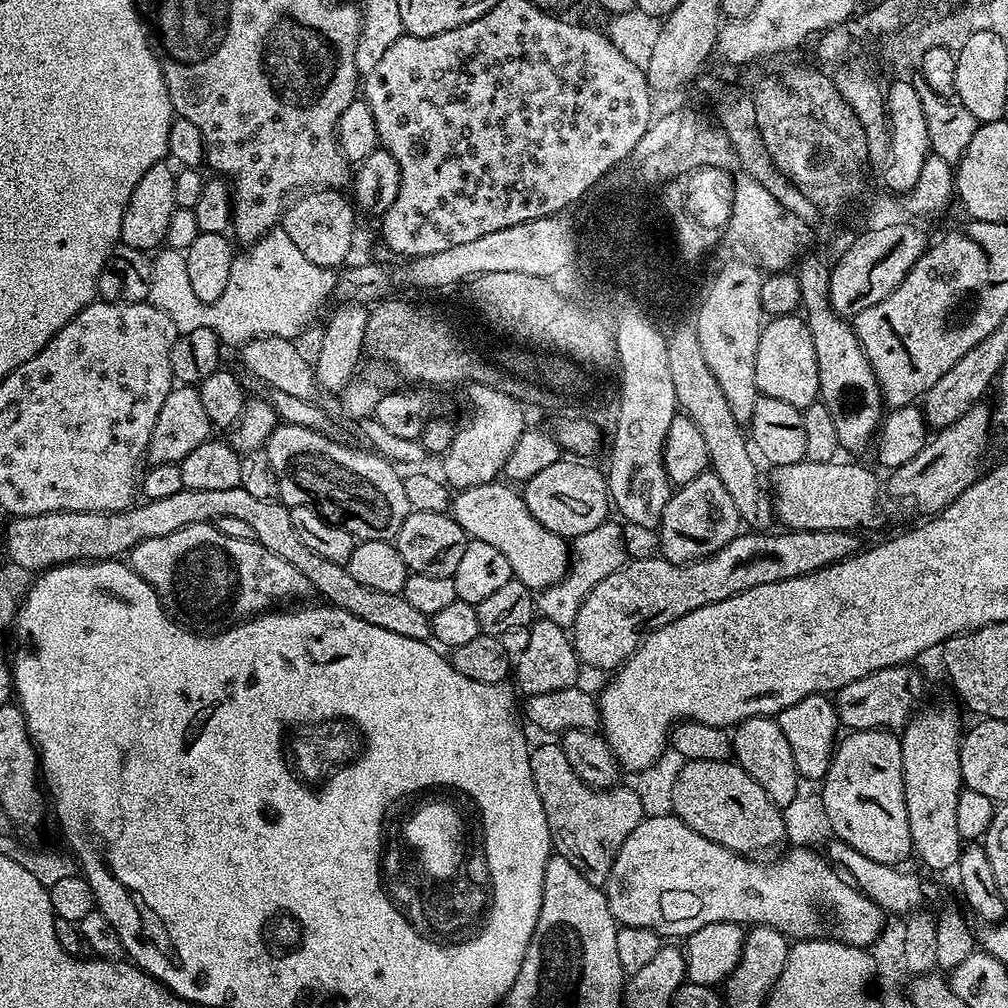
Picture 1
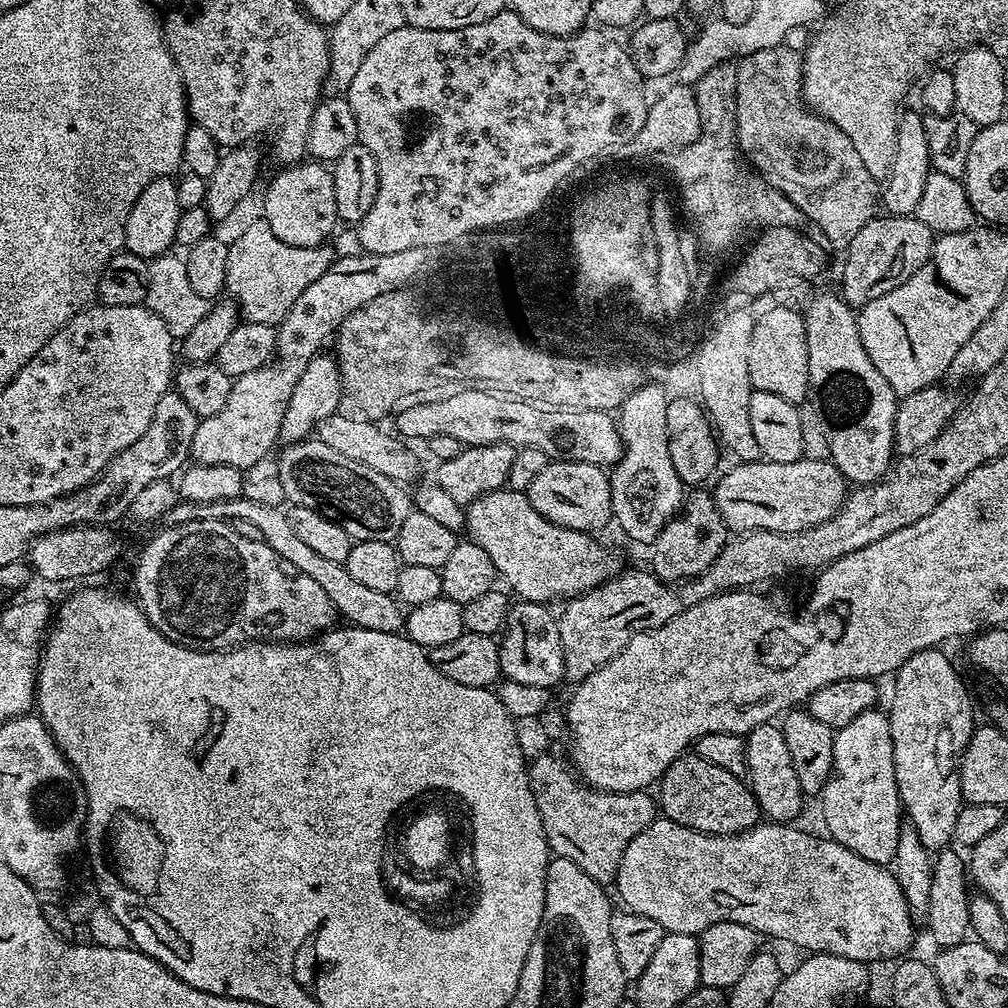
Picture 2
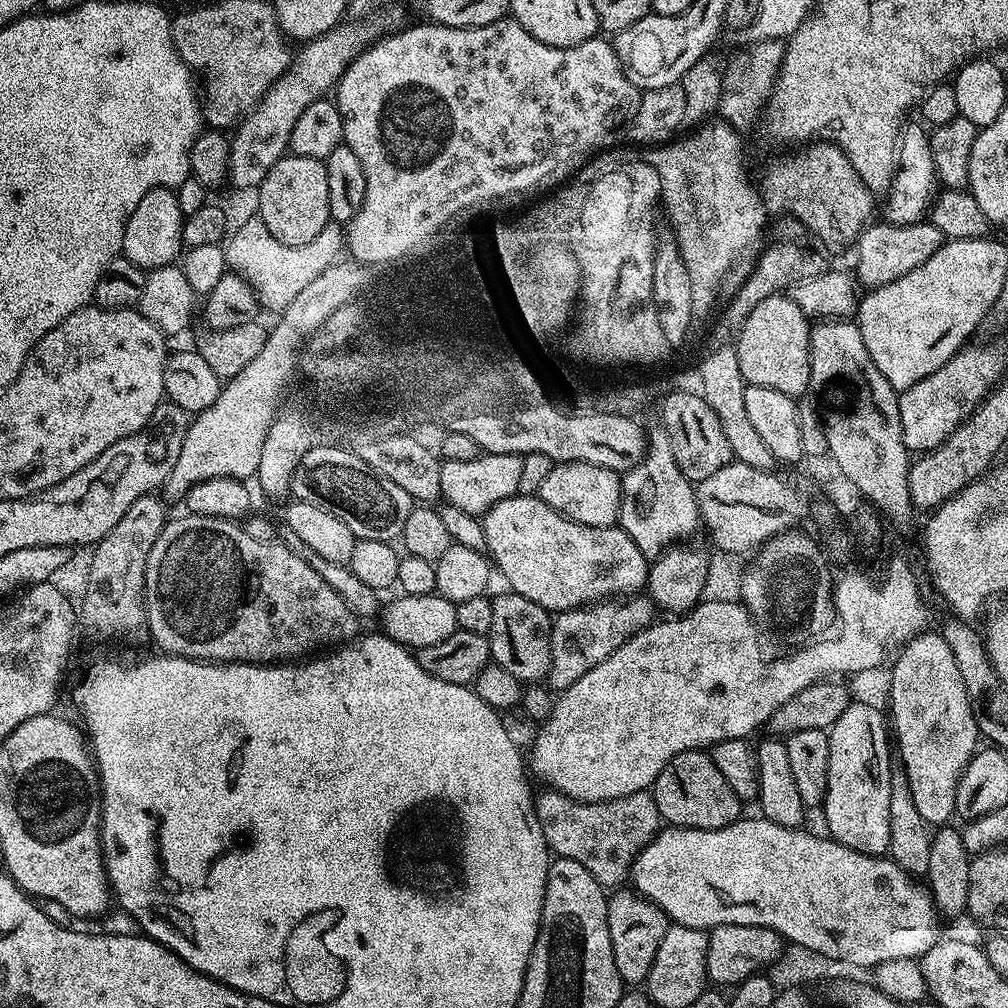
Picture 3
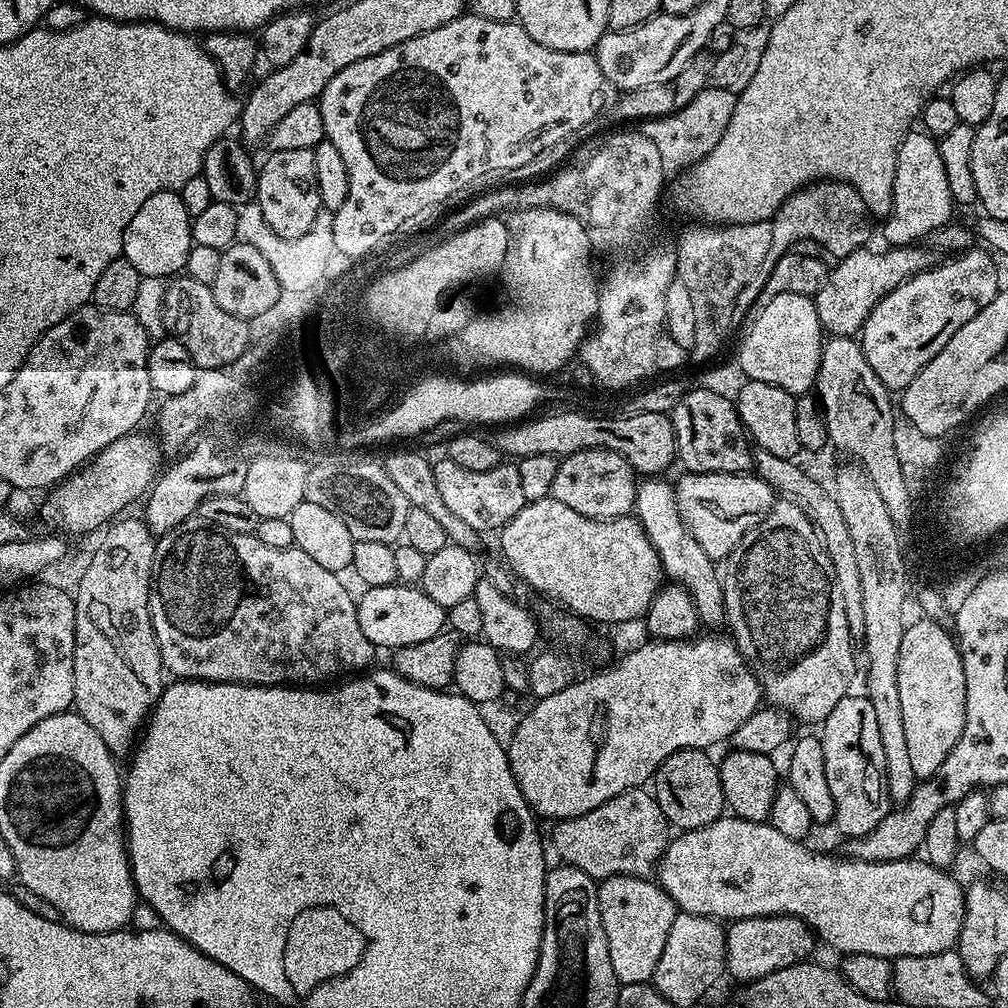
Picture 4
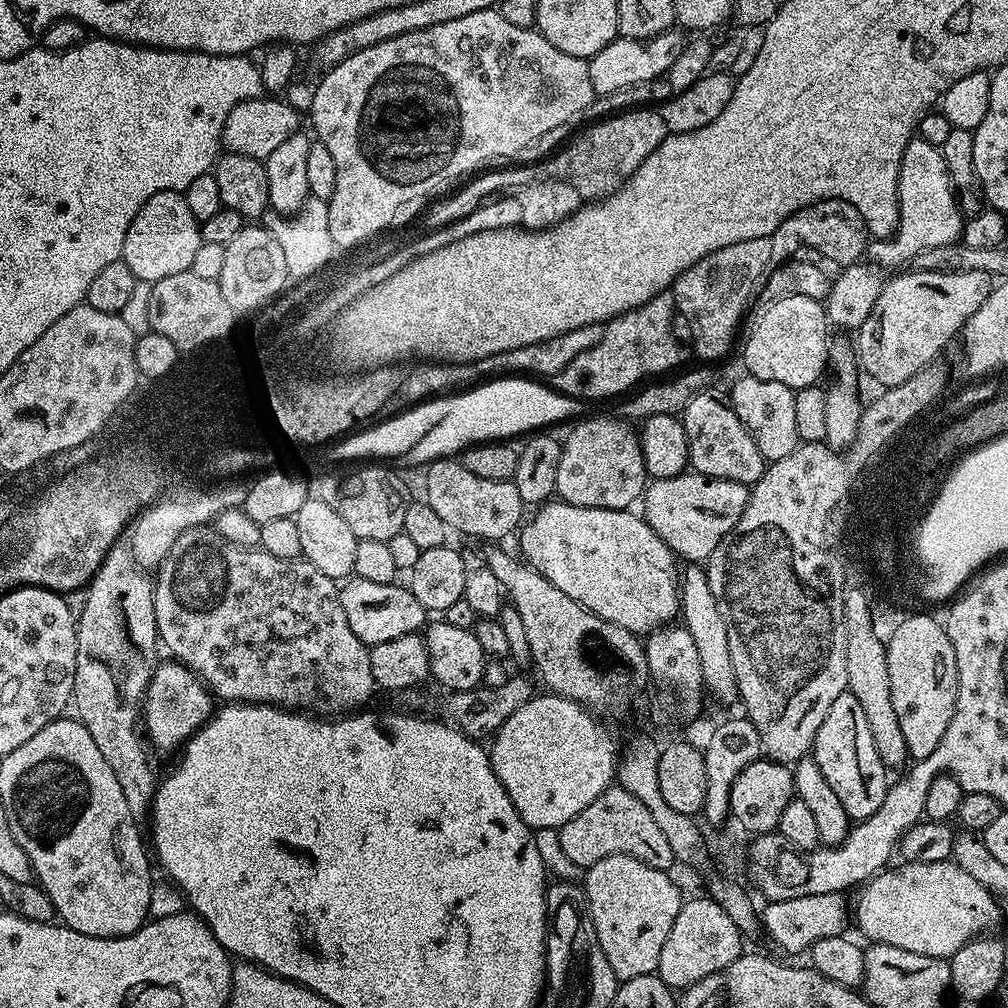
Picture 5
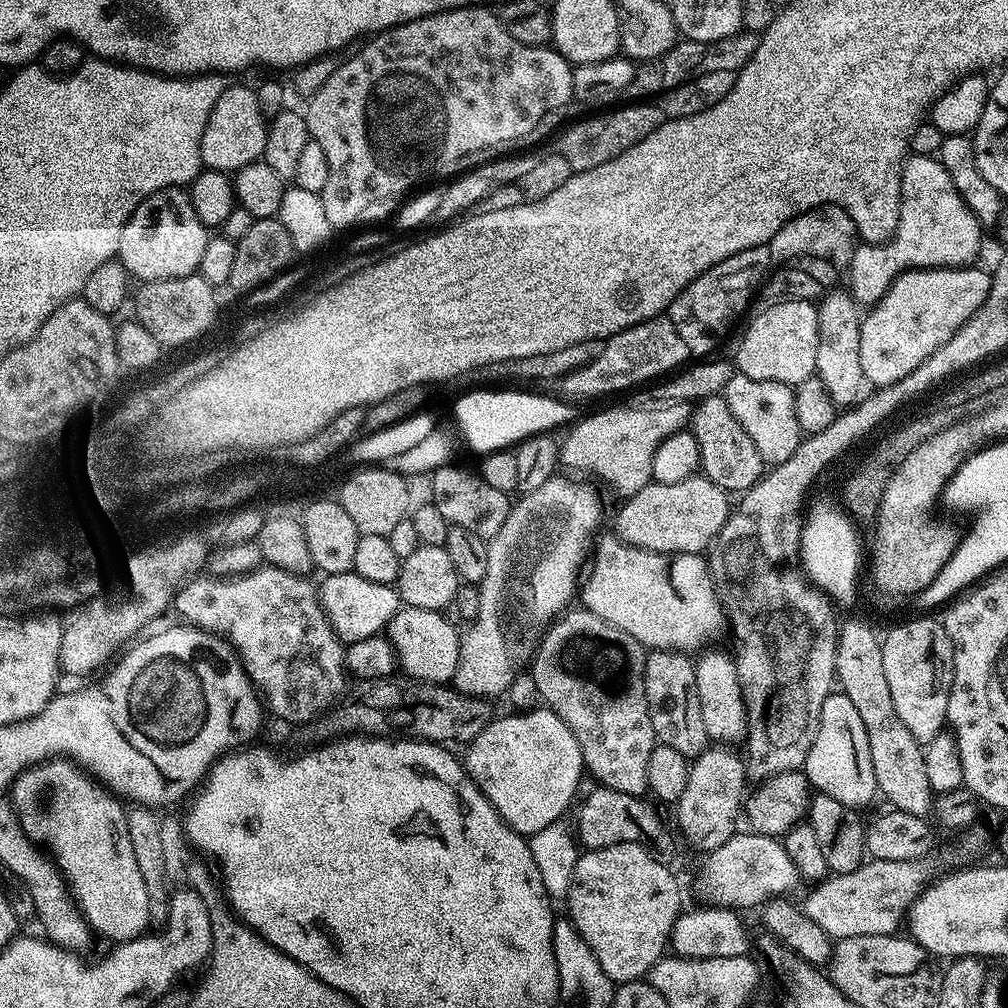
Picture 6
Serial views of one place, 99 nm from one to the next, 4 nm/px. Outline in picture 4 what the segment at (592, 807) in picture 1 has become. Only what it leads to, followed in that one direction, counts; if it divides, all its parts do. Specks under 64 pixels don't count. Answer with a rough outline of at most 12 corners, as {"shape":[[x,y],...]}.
{"shape":[[644,786],[557,820],[559,859],[651,877],[670,843]]}

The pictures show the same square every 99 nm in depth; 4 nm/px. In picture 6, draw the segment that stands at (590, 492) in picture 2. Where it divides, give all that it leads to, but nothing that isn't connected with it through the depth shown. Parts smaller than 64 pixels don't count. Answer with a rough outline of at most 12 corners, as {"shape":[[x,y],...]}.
{"shape":[[684,402],[604,408],[562,436],[561,465],[627,498],[654,450],[689,427]]}

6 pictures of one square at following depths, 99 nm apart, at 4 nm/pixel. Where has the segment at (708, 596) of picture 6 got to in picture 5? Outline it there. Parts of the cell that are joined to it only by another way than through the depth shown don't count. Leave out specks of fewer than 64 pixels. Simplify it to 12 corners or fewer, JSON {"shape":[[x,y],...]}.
{"shape":[[548,502],[520,552],[633,634],[680,612],[678,557],[627,508]]}

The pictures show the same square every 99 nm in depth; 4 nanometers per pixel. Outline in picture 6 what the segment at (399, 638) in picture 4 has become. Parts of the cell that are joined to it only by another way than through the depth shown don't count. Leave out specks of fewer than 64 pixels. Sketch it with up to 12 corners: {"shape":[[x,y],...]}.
{"shape":[[354,571],[325,575],[320,604],[340,639],[381,635],[402,601]]}

